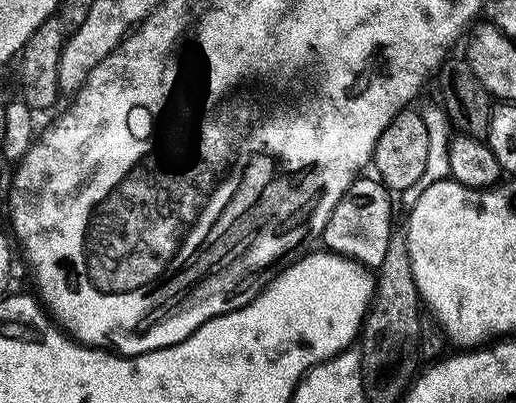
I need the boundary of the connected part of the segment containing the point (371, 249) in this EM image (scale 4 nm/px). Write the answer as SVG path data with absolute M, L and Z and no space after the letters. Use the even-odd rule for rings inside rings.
M360 177L354 185L341 197L337 209L327 222L327 228L321 236L321 243L333 255L344 255L368 269L383 266L385 253L389 253L389 245L393 238L391 232L391 199L392 192L383 186L378 178Z

